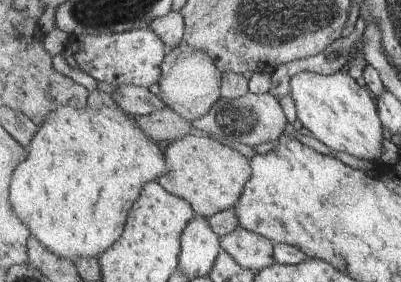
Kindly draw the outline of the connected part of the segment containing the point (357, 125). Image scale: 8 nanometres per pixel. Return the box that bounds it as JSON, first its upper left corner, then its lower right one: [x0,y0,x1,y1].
[290,69,384,162]

